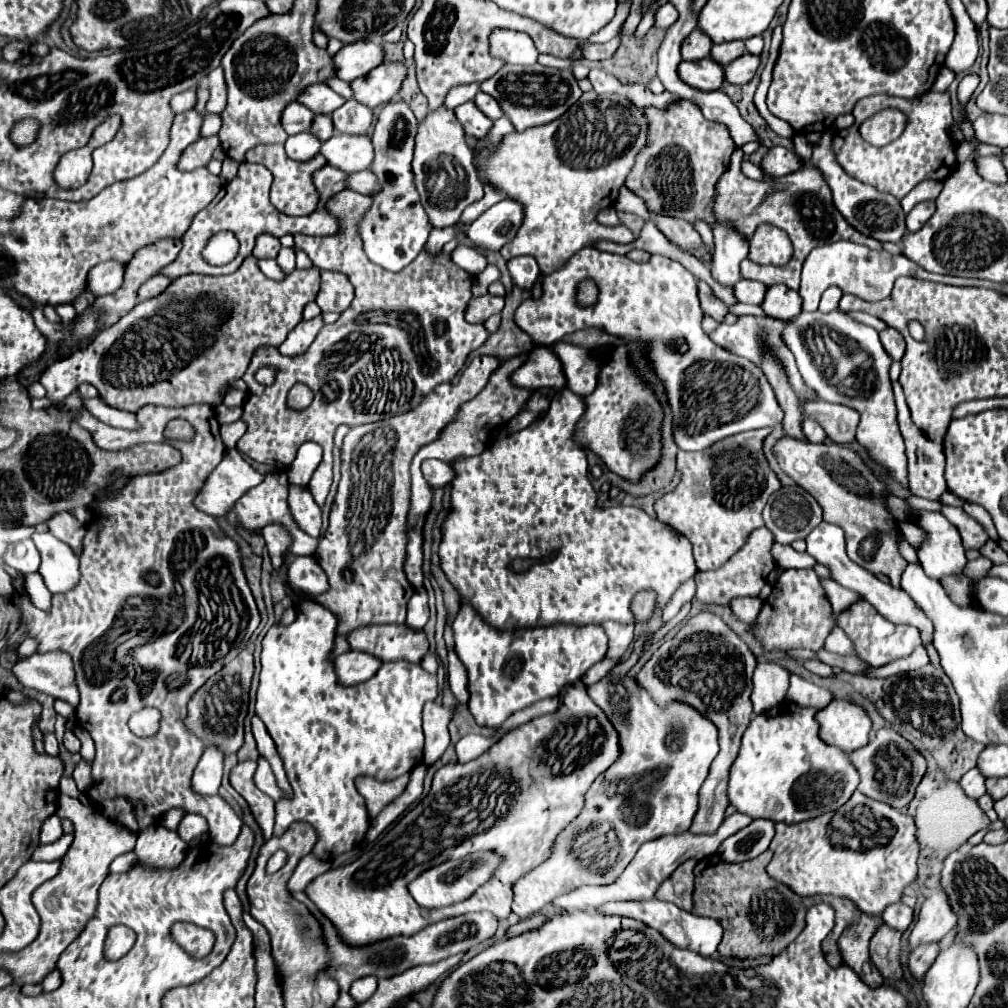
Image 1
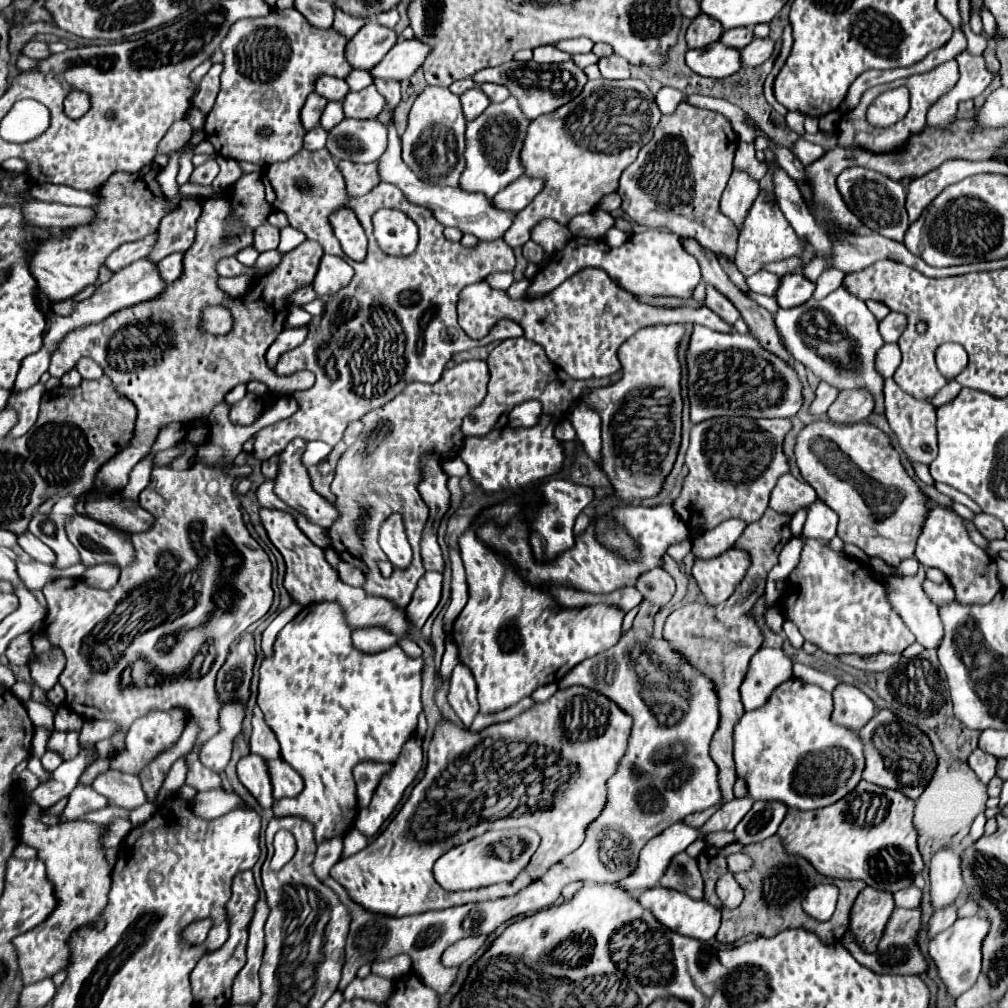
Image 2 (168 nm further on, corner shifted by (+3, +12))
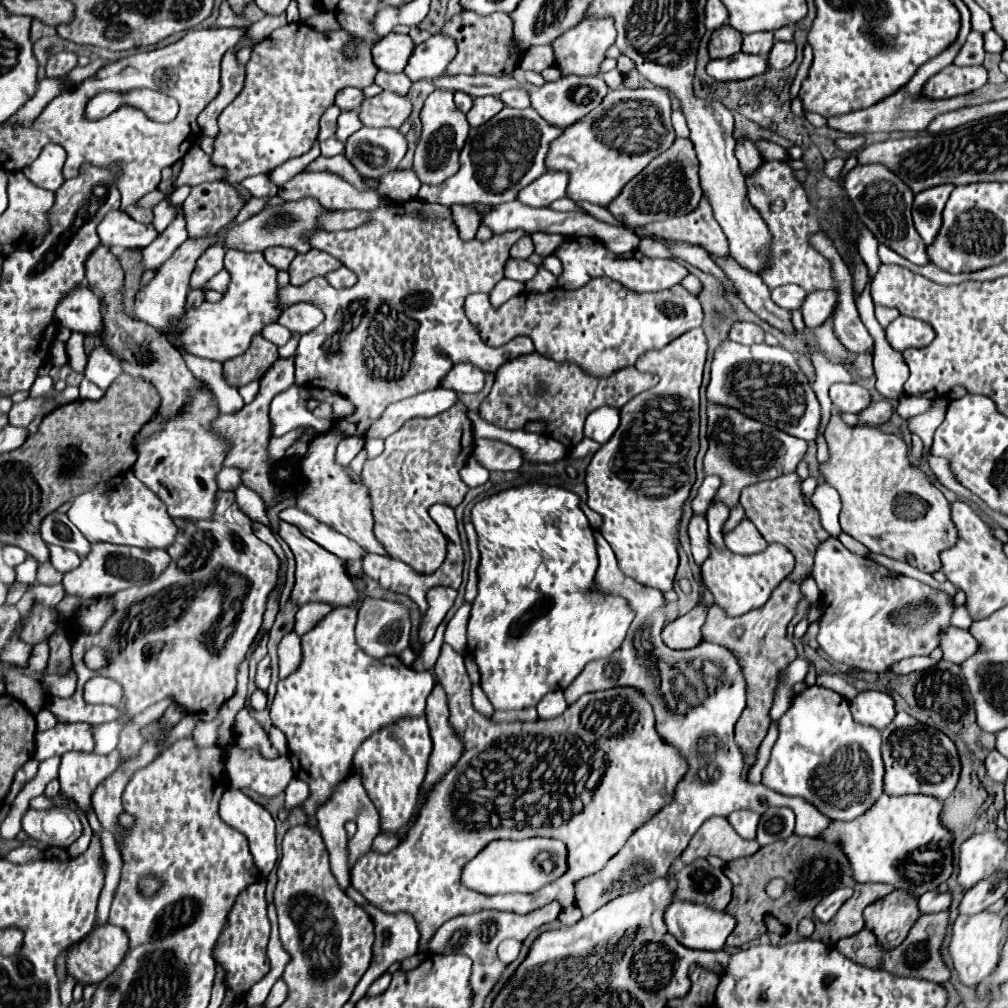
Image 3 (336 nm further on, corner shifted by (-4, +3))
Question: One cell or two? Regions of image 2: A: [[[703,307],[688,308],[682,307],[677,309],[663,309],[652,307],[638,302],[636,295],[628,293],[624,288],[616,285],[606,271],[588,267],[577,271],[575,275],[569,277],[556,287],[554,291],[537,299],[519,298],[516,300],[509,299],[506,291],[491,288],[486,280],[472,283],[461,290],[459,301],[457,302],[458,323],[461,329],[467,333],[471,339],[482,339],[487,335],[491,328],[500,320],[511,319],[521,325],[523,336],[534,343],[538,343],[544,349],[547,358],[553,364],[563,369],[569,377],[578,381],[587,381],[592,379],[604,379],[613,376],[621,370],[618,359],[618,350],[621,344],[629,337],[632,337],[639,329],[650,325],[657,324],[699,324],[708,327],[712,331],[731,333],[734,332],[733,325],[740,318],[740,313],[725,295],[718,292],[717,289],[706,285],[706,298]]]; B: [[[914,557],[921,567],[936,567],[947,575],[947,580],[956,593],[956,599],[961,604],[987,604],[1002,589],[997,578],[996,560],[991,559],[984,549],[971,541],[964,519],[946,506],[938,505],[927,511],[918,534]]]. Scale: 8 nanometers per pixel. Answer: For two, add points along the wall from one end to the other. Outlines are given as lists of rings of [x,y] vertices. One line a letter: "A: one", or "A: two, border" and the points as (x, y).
A: two, border (704, 305), (718, 315), (732, 326)
B: one

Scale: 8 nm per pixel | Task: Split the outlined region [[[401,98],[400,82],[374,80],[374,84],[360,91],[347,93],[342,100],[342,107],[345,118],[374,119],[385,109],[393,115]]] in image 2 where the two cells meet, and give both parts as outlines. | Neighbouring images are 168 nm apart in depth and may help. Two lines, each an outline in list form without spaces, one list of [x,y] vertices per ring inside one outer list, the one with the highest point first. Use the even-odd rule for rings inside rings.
[[[374,80],[374,85],[377,92],[385,98],[386,109],[393,115],[397,110],[397,106],[401,103],[402,94],[400,91],[400,82]]]
[[[372,84],[360,91],[347,93],[342,100],[342,107],[345,118],[367,120],[378,117],[386,109],[386,101]]]

